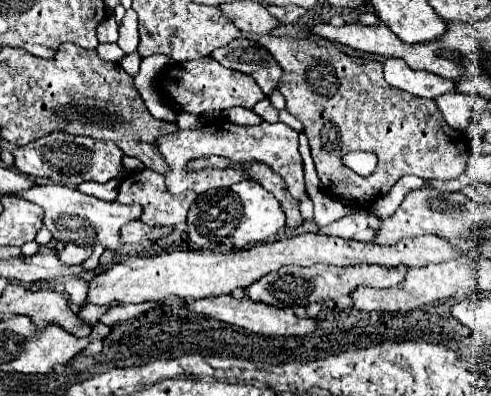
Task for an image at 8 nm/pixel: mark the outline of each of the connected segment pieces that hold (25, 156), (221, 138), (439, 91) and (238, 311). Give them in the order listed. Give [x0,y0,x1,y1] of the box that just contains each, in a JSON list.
[[14,132,124,186],[158,118,306,200],[384,58,454,98],[186,296,318,336]]

